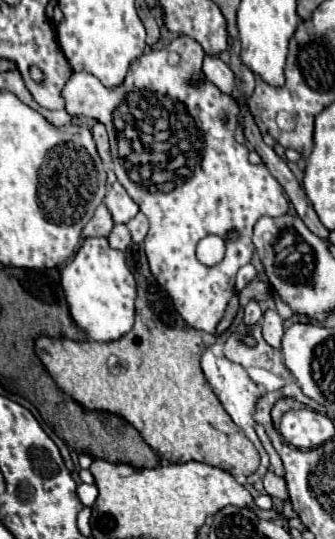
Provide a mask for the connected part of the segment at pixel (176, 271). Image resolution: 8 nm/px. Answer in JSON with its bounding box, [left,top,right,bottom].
[63,35,289,333]

